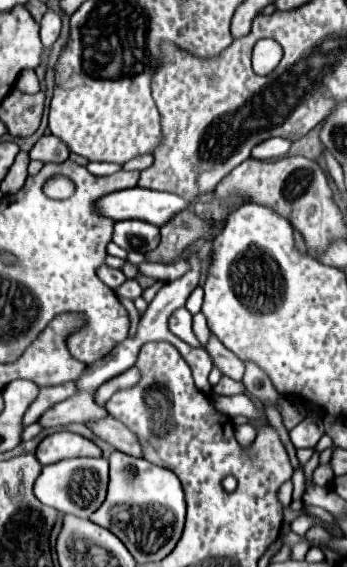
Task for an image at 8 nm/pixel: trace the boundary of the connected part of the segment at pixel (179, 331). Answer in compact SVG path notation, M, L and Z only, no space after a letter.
M179 308L171 320L169 320L169 330L179 336L183 342L191 342L193 346L199 346L199 340L195 338L193 330L191 330L191 314L187 308Z

